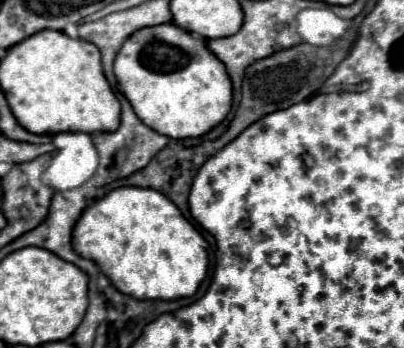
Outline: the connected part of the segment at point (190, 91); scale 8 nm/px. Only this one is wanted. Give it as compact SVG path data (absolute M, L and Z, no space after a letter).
M175 23L145 27L129 35L115 57L115 77L137 117L171 139L201 137L231 111L233 87L227 69L211 55L205 41Z

